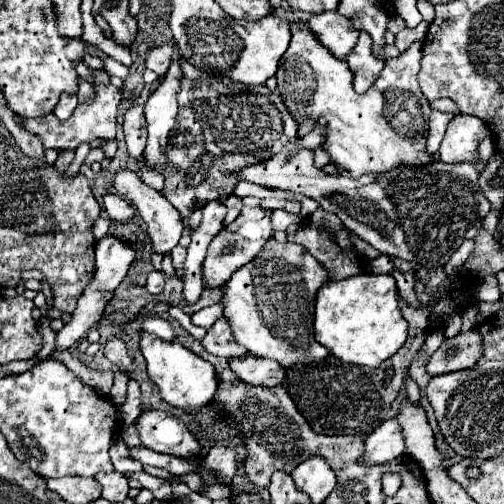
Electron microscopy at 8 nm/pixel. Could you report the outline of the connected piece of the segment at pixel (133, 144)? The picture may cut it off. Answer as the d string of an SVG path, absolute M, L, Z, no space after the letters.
M133 106L133 108L127 110L123 130L125 130L125 142L127 142L127 148L129 148L129 154L133 158L141 158L145 144L147 144L143 106Z

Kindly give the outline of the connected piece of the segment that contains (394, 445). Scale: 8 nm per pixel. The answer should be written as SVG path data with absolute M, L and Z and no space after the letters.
M391 418L391 420L385 420L371 436L367 436L365 454L361 462L383 464L401 454L405 454L405 440L401 434L401 424L397 422L397 418Z

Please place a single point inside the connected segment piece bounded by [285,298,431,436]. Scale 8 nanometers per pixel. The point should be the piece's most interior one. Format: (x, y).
(337, 399)

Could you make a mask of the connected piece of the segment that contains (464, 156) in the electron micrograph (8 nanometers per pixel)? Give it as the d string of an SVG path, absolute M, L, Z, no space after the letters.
M459 114L447 126L443 144L439 148L439 158L443 162L453 162L453 160L475 162L477 146L485 136L487 136L487 126L479 118Z

